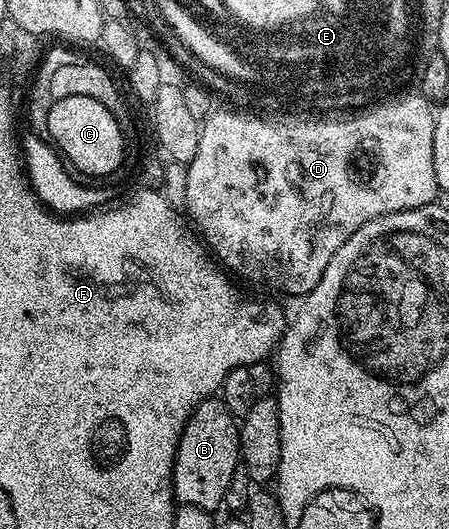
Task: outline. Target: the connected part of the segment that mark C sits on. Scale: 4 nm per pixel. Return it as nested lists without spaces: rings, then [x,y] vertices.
[[[66,94],[64,100],[54,100],[48,112],[46,134],[58,154],[75,171],[81,166],[114,166],[118,171],[123,169],[122,157],[126,154],[127,139],[122,133],[120,124],[116,124],[112,112],[108,112],[108,108],[100,104],[100,100],[75,94]]]

